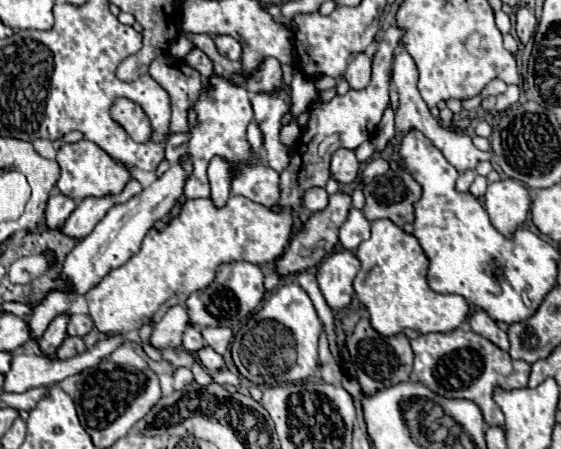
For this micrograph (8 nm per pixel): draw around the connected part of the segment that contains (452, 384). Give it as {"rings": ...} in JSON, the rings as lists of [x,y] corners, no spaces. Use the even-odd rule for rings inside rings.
{"rings":[[[460,328],[444,334],[420,334],[412,340],[414,348],[414,368],[410,374],[412,382],[422,382],[432,392],[446,398],[466,398],[478,404],[484,422],[488,426],[504,426],[504,414],[494,402],[494,390],[514,390],[524,388],[530,376],[530,364],[522,360],[512,360],[508,352],[494,346],[490,340],[476,332],[464,332]]]}

